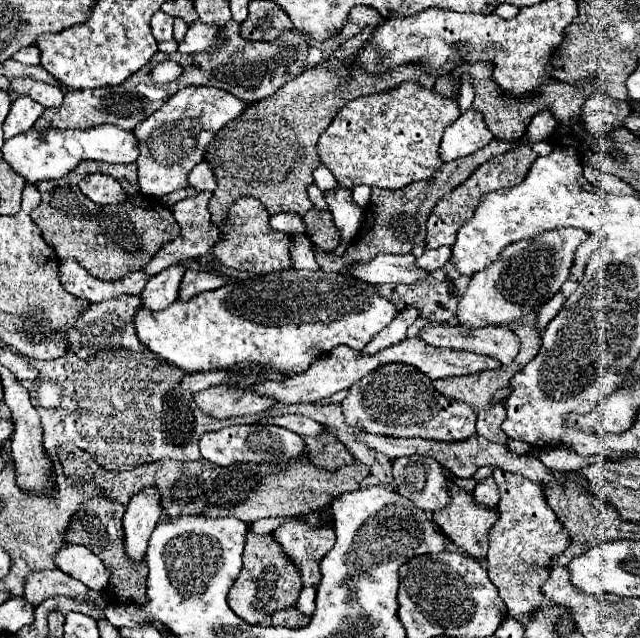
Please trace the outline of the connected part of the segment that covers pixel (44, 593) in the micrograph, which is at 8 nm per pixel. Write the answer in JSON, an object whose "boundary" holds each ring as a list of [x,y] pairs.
{"boundary":[[[45,570],[45,572],[31,574],[25,582],[25,598],[33,606],[39,606],[43,600],[55,598],[55,596],[85,598],[85,594],[89,594],[89,602],[97,602],[97,606],[101,606],[101,610],[109,606],[105,592],[89,590],[85,584],[77,582],[73,576],[69,576],[61,570]]]}

